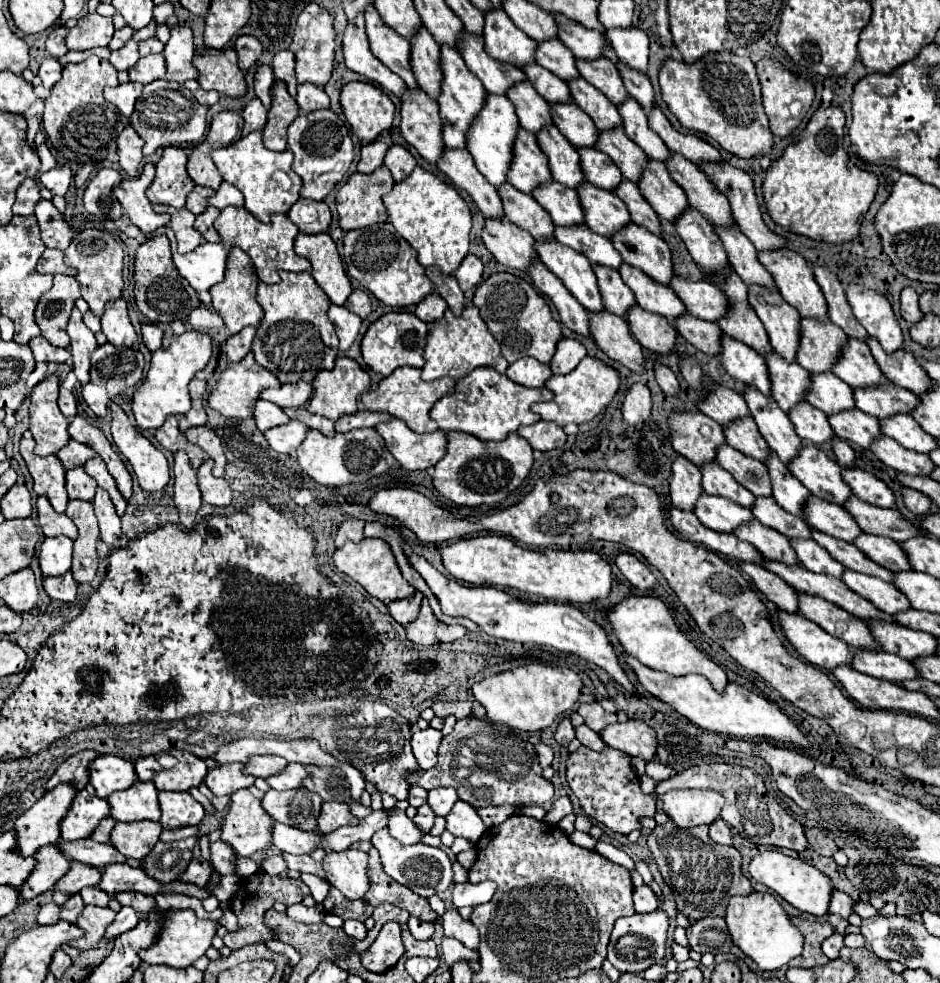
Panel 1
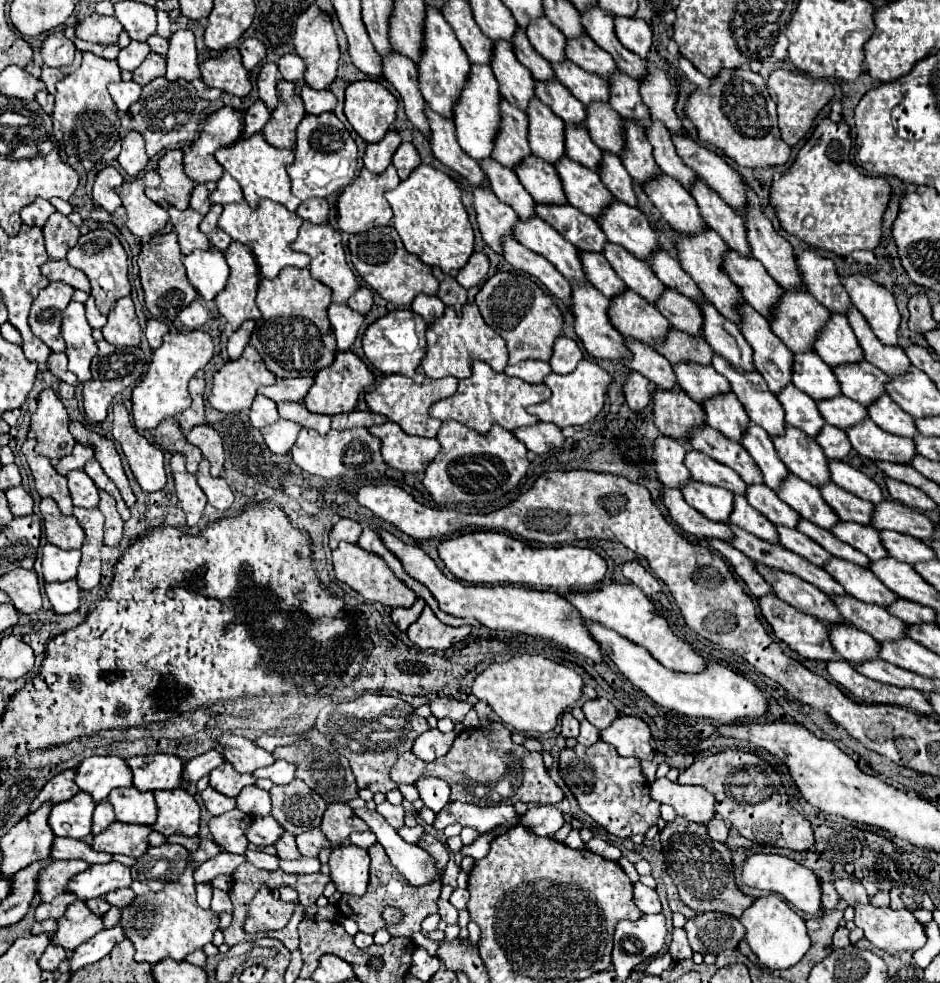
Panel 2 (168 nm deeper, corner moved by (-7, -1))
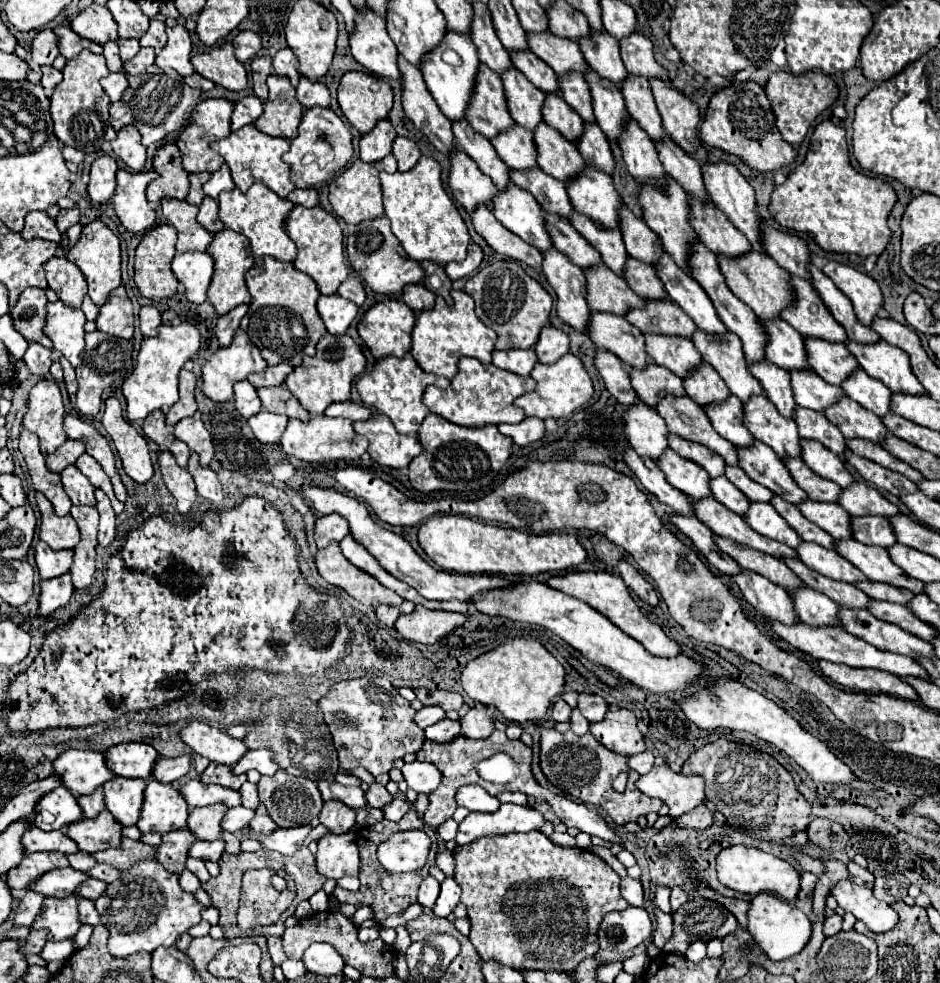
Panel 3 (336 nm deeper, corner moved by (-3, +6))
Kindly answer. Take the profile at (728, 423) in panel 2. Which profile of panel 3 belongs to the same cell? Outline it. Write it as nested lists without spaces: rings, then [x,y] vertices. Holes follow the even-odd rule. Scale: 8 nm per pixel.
[[[703,361],[703,369],[695,369],[691,377],[685,377],[685,393],[697,401],[699,405],[707,405],[711,401],[723,401],[729,397],[729,389],[719,373]]]

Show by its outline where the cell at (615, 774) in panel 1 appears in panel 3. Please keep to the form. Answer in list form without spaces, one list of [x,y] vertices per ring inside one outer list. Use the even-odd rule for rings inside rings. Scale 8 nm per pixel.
[[[543,729],[539,741],[541,741],[539,767],[543,775],[549,779],[549,783],[561,789],[563,793],[583,801],[585,805],[601,807],[603,811],[607,811],[609,821],[613,821],[617,827],[623,827],[629,821],[637,821],[639,815],[647,815],[651,811],[657,813],[661,809],[663,803],[659,799],[651,799],[635,787],[635,781],[639,775],[627,767],[627,757],[609,751],[591,733],[579,737],[573,731],[559,733],[555,729]],[[621,771],[629,773],[629,781],[627,781],[627,789],[623,793],[617,793],[611,787],[611,783]]]

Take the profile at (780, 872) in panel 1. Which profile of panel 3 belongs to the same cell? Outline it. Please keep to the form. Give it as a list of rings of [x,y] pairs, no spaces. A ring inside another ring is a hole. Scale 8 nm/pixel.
[[[743,845],[721,849],[721,853],[717,855],[717,879],[725,887],[739,893],[773,893],[777,897],[783,897],[785,901],[793,901],[799,893],[799,873],[787,861],[759,849],[747,849]]]

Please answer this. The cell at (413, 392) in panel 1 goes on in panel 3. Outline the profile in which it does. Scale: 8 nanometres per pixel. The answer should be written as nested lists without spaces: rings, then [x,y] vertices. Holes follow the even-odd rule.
[[[411,353],[403,355],[403,359],[399,357],[383,357],[375,363],[371,373],[363,373],[361,379],[357,381],[357,391],[363,399],[363,403],[367,407],[375,407],[379,413],[387,415],[391,419],[391,423],[395,425],[395,429],[403,435],[415,435],[421,421],[429,415],[429,409],[423,405],[421,397],[427,385],[437,385],[437,387],[447,387],[449,379],[433,375],[433,373],[425,373],[415,359],[411,357]]]

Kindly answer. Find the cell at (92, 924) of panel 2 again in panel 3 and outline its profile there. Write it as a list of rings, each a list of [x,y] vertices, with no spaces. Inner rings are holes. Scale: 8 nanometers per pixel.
[[[77,897],[63,899],[45,899],[39,917],[33,921],[35,929],[47,929],[49,941],[65,941],[75,937],[79,923]]]

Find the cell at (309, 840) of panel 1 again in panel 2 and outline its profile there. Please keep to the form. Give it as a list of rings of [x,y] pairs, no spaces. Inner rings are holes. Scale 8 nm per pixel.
[[[267,816],[267,818],[255,818],[247,830],[247,838],[249,842],[257,844],[257,846],[273,846],[279,836],[283,836],[283,826],[273,818],[273,816]]]

